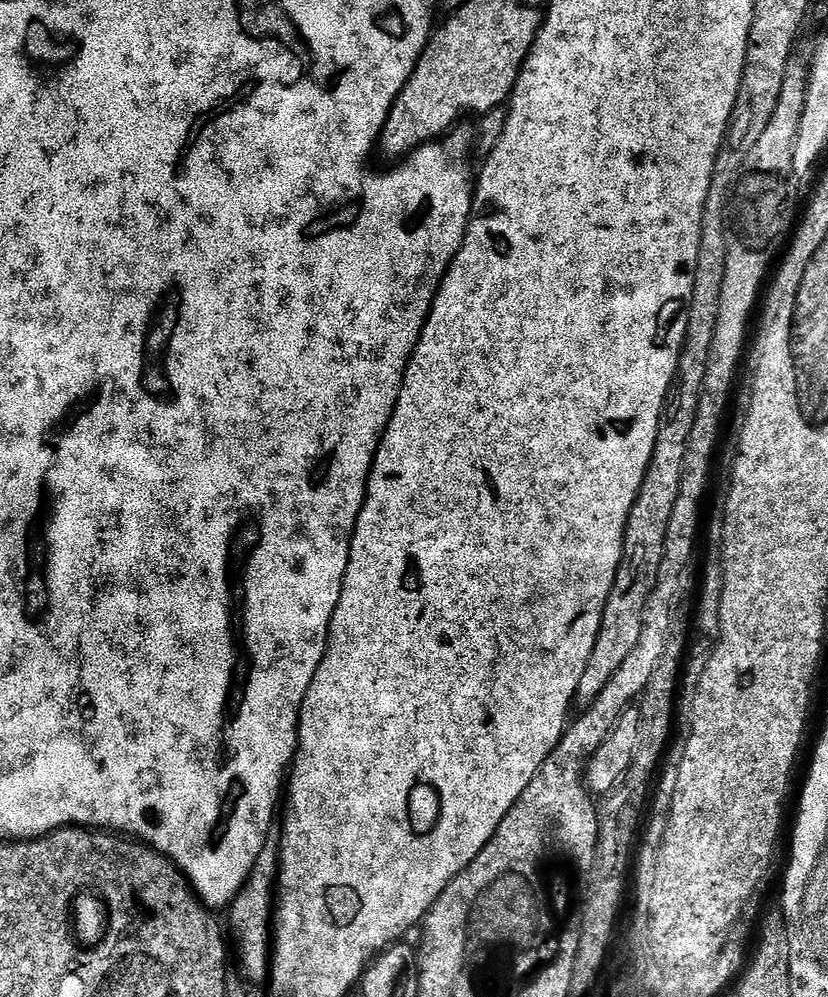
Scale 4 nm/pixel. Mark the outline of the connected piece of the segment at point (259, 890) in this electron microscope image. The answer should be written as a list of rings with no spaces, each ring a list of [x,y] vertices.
[[[270,842],[262,850],[262,854],[258,854],[258,862],[254,862],[250,878],[234,897],[226,912],[229,922],[232,923],[230,940],[234,945],[235,955],[236,952],[240,955],[240,960],[248,972],[267,973],[270,968],[270,945],[274,931],[274,893],[278,888],[279,871],[280,854],[277,845]]]

